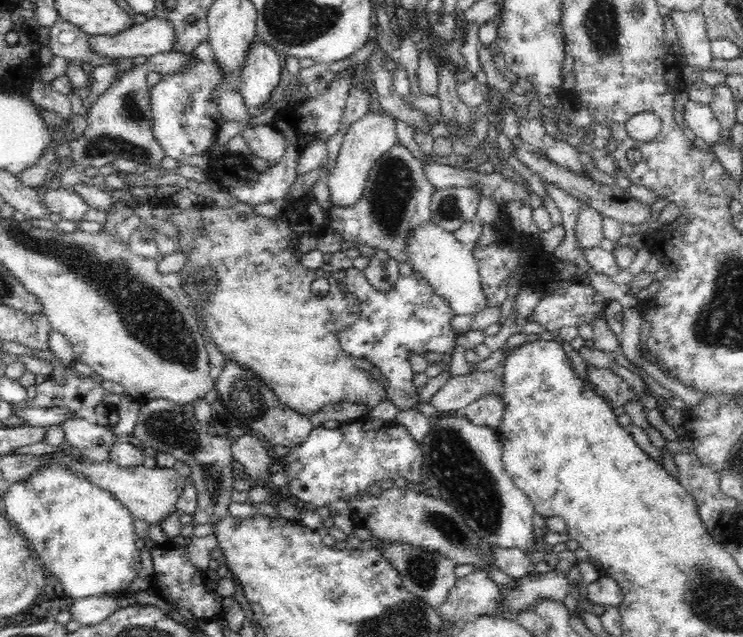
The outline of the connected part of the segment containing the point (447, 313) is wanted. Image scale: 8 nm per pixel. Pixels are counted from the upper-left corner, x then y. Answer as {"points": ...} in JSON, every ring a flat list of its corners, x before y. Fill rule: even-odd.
{"points":[[400,262,399,270,396,286,388,293,373,288,366,279,364,270,353,267,342,273,347,285,346,293,358,296,362,312,356,323,337,332,337,341,340,342,341,350,350,357,370,360,374,366,380,366,388,380,387,398,398,409,413,409,419,402,419,389,412,383,414,372,408,362,408,352,416,352,421,356,426,352,452,354,459,335,451,327,456,312,452,311,448,300,436,294,420,272,409,263]]}

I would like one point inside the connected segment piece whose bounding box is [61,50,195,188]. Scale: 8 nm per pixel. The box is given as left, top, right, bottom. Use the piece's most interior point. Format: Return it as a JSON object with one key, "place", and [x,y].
{"place":[119,125]}

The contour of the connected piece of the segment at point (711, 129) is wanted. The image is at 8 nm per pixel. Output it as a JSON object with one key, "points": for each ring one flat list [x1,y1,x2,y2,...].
{"points":[[688,99,684,104,683,117,686,126,693,130,695,136,705,140,711,148,714,142,720,142,719,122,710,106]]}

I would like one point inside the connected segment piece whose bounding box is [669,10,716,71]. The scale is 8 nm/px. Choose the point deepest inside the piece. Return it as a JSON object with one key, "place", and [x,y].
{"place":[692,36]}

